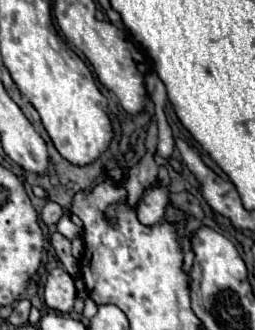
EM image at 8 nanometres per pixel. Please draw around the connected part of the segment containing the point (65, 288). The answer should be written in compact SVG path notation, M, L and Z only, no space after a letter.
M55 267L53 271L49 271L49 277L45 281L45 303L51 309L69 313L73 309L73 301L75 301L75 285L71 275L63 267Z

